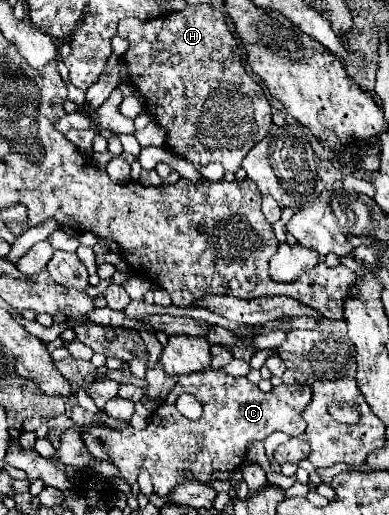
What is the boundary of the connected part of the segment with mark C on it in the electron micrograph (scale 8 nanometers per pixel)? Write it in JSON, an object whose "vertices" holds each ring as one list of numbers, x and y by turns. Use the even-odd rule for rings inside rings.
{"vertices":[[206,370,206,372,180,376,180,380,170,390,164,404,152,412,148,428,134,430,132,426,128,426,126,430,112,430,112,428,104,428,104,426,90,426,90,428,82,430,82,438,84,438,88,452,96,460,108,460,108,462,116,464,120,470,118,476,128,480,128,484,136,482,140,468,146,468,152,476,154,490,160,496,166,496,176,484,182,484,186,480,182,476,184,470,190,470,194,476,198,476,198,480,212,482,212,476,210,476,212,472,239,469,246,458,246,450,252,442,264,440,276,430,286,432,290,436,302,436,306,430,306,422,302,420,300,414,310,402,312,402,312,390,306,384,280,384,280,386,272,388,272,392,264,394,256,384,248,382,248,378,234,378,222,370],[180,394,192,394,202,404,202,416,198,420,186,420,176,410,176,398]]}

